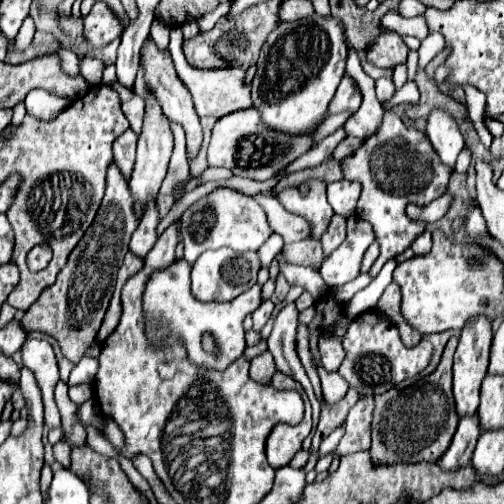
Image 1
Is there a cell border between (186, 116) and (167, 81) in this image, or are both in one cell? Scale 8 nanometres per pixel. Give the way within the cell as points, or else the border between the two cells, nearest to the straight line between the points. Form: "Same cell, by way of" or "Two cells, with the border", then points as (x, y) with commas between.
Same cell, by way of (181, 98)

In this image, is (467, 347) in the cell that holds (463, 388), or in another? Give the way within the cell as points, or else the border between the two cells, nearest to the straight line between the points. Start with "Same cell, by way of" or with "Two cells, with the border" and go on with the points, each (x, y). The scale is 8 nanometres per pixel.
Same cell, by way of (464, 368)

